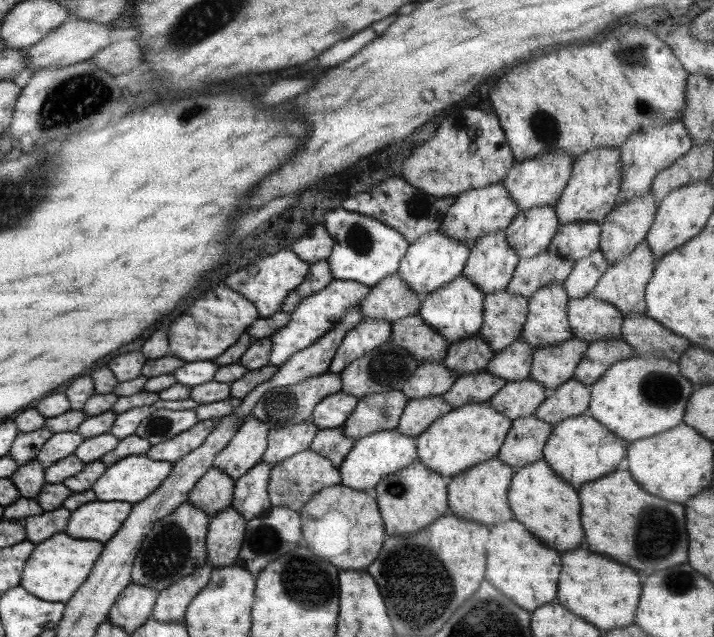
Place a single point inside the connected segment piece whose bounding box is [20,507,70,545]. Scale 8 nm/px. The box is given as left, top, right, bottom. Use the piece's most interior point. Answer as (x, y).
(37, 528)

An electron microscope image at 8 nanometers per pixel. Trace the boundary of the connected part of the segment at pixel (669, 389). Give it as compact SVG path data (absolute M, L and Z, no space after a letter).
M634 354L611 364L589 389L587 414L628 444L681 423L687 399L696 386L680 375L678 363L657 355Z

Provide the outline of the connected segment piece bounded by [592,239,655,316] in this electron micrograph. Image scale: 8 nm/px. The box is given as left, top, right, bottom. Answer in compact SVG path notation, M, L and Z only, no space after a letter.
M643 239L629 255L605 269L593 287L593 296L613 305L622 316L627 313L645 313L644 288L653 272L654 265L653 255L647 247L647 241Z

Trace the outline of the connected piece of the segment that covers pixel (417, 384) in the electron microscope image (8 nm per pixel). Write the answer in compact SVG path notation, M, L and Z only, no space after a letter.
M423 361L418 363L401 391L407 396L407 400L442 395L457 378L453 370L443 365L443 361Z

